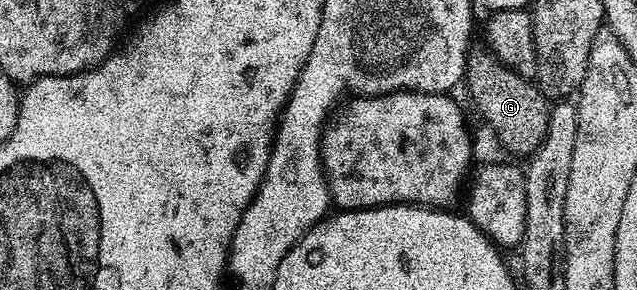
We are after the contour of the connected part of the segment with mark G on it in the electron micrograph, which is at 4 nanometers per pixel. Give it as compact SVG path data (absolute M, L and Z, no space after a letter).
M474 48L465 61L464 88L469 88L469 97L478 115L493 128L502 147L509 153L518 153L522 159L528 158L541 146L547 135L550 98L530 78L511 71L511 67L504 65L488 48L480 48Z

